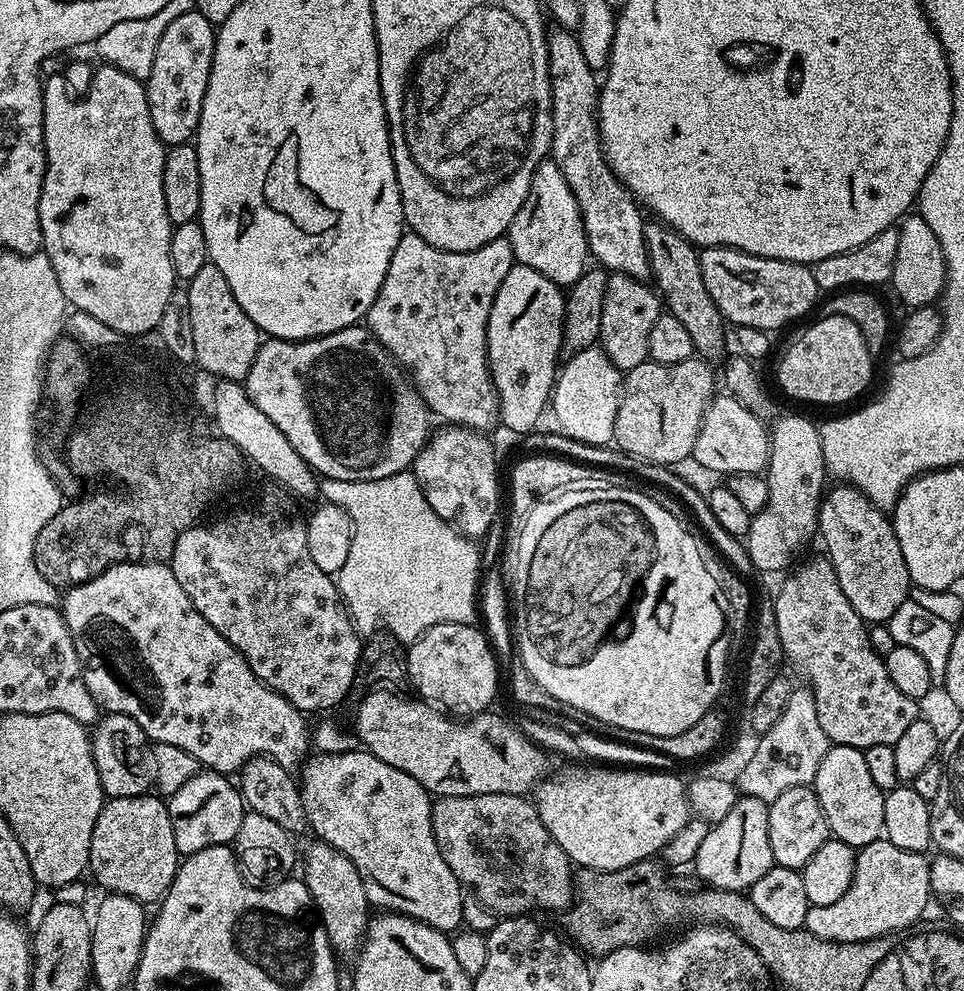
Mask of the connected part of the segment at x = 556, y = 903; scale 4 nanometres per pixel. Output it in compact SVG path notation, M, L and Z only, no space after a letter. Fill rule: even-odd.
M474 794L473 796L442 796L433 803L432 806L432 829L434 838L438 842L438 850L442 858L446 858L446 866L456 875L465 889L472 888L472 892L489 908L492 912L497 912L497 917L522 916L535 913L535 908L540 908L545 904L548 908L560 908L564 910L571 905L574 899L574 868L570 863L566 850L554 842L554 838L546 830L546 826L540 820L536 812L536 805L531 799L515 796L514 794Z

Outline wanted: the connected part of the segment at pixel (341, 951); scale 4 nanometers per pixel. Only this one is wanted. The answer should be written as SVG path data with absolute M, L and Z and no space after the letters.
M315 842L302 852L302 879L310 890L310 898L316 907L316 915L324 925L328 941L337 957L351 957L359 949L365 932L368 930L370 905L366 886L350 858L342 854L334 846L323 842Z

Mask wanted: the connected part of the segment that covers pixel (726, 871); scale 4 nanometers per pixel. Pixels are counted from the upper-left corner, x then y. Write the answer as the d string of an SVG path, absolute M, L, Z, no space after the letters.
M741 795L736 805L722 818L722 822L711 825L698 846L694 869L705 880L705 885L727 892L744 892L752 887L766 870L774 867L768 833L768 804L756 797Z

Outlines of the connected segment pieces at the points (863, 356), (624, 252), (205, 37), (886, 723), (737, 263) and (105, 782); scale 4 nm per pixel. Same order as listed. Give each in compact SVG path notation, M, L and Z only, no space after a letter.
M821 315L819 319L785 350L780 360L780 369L776 372L776 380L781 390L796 400L805 400L808 404L844 404L867 390L872 380L874 357L866 350L862 333L858 331L858 326L854 326L854 322L850 322L850 318Z
M556 30L548 38L548 73L550 74L550 90L552 91L552 151L550 159L556 163L558 170L562 170L562 178L566 178L566 186L570 186L570 190L578 202L591 259L609 273L621 272L635 280L647 281L652 275L652 267L644 237L646 216L636 197L617 178L612 167L608 165L608 159L604 156L604 146L600 142L600 121L598 119L598 76L596 80L595 74L592 73L594 64L588 59L585 45L581 41L579 44L572 36L575 35L571 31Z
M195 10L182 18L174 18L174 22L166 26L164 40L158 42L156 65L150 70L146 87L150 118L156 121L154 130L164 145L187 144L195 137L196 121L202 114L202 98L210 78L213 43L214 26Z
M820 555L805 564L797 563L784 578L780 593L774 596L778 638L790 664L792 660L793 666L808 679L806 684L813 694L819 725L829 741L861 750L879 744L896 744L898 738L902 738L902 733L910 727L910 722L918 718L917 701L906 698L906 694L902 694L902 690L890 682L883 656L878 655L871 646L869 625L857 614L854 606L846 602L846 594L842 594L838 586L838 574L834 574L834 566Z
M706 248L700 252L702 266L702 282L706 282L706 290L710 290L710 298L714 298L714 306L718 306L725 321L732 326L754 326L769 334L775 328L784 328L791 320L800 320L816 304L816 295L822 289L814 282L812 268L806 264L795 264L774 258L762 258L754 254L746 254L737 248Z
M108 712L96 720L90 732L92 757L94 766L98 768L98 778L102 782L102 790L108 798L130 798L142 796L150 788L150 772L140 765L138 757L145 755L146 737L142 726L121 712Z

